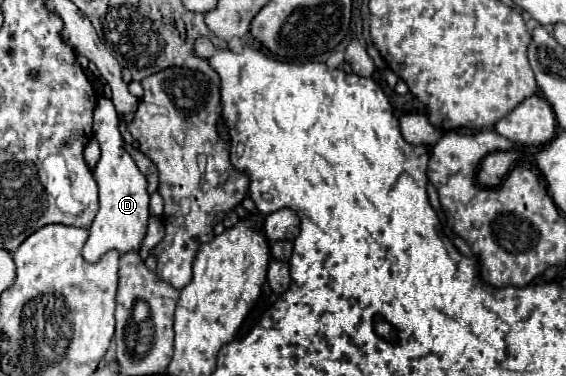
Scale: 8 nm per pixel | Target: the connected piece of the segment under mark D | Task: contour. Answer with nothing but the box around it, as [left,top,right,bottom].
[84,97,148,263]

